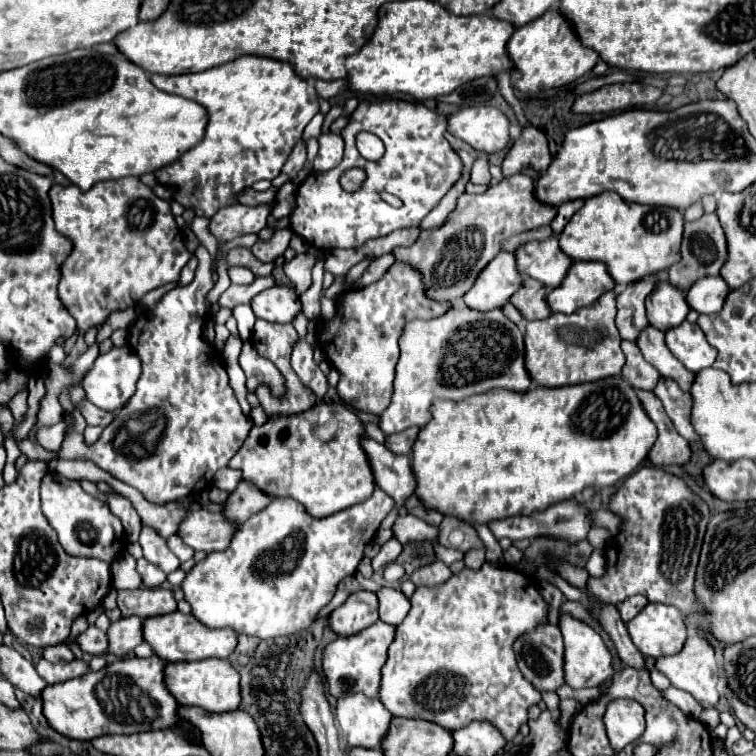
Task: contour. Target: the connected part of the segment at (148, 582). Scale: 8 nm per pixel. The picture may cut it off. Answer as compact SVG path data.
M139 558L139 560L137 560L137 570L139 570L139 574L141 574L141 578L143 578L143 584L145 584L147 588L157 588L157 586L161 586L161 584L165 582L163 570L157 568L155 564L147 562L145 558Z

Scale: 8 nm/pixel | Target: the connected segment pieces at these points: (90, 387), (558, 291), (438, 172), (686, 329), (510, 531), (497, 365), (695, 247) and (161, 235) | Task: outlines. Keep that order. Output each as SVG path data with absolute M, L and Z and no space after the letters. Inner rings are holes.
M113 346L107 354L97 356L93 368L85 374L81 386L85 388L87 400L91 404L95 404L97 408L109 410L109 412L117 412L117 410L121 410L121 406L125 406L125 402L135 392L135 384L137 384L139 376L141 376L141 360L137 354L133 354L133 348Z
M573 262L563 282L545 296L551 312L573 314L577 308L591 306L605 290L615 288L601 262Z
M377 98L371 102L359 102L357 110L349 116L347 126L341 130L341 138L345 140L345 156L343 162L329 170L329 172L313 172L309 174L301 186L297 188L297 206L291 212L291 230L303 240L317 250L335 250L335 248L355 248L363 246L369 238L379 238L387 236L395 230L401 228L411 228L419 226L425 214L435 208L441 198L449 192L449 188L459 180L461 176L461 158L459 154L451 148L451 144L445 140L443 132L447 130L447 118L443 114L433 112L421 102L411 102L411 100L399 100L399 98ZM359 132L371 132L381 138L385 144L385 154L377 162L365 160L357 146L355 146L355 136ZM351 168L361 168L365 172L365 182L359 190L355 192L345 192L341 188L341 174ZM383 194L391 194L401 200L401 206L391 206L387 200L383 200Z
M687 320L681 326L667 330L665 342L673 352L673 356L691 372L709 368L717 358L717 350L709 346L705 334L701 334L701 328Z
M567 500L567 502L559 502L557 506L549 506L547 510L533 512L529 516L509 516L503 520L493 520L487 526L497 540L511 538L515 542L515 540L535 538L535 536L557 536L557 538L565 538L567 542L577 542L577 540L583 540L589 532L589 520L585 518L585 514L587 512L581 504L577 504L575 500Z
M453 308L433 320L413 320L405 326L399 340L401 358L395 376L395 394L391 406L381 414L385 436L403 432L411 426L423 428L431 420L433 396L463 400L489 388L507 388L525 392L533 380L525 368L523 332L503 312L479 312L473 308Z
M703 214L703 218L685 224L681 242L681 260L667 270L667 280L681 292L687 292L689 286L693 286L693 282L697 282L699 278L717 276L725 258L727 258L727 244L719 218L717 214Z
M127 176L119 180L99 182L89 192L81 192L75 184L53 184L49 198L53 206L55 228L73 242L73 252L69 254L63 276L59 280L59 300L69 310L69 314L73 314L79 330L101 326L109 312L125 310L131 304L137 304L153 288L177 282L181 268L193 256L183 244L169 202L155 196L155 192L139 178Z

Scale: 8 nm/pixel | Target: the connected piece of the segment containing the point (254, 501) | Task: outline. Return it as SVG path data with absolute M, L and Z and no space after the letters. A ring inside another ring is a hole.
M241 480L241 484L231 492L225 502L225 512L229 518L237 518L237 522L245 522L251 514L257 514L271 502L271 496L261 492L253 482Z

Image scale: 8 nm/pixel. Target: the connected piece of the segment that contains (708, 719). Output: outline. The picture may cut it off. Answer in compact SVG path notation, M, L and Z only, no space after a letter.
M707 708L707 710L703 710L703 714L701 714L701 718L699 718L709 730L715 730L717 726L719 726L719 712L715 710L715 708Z

